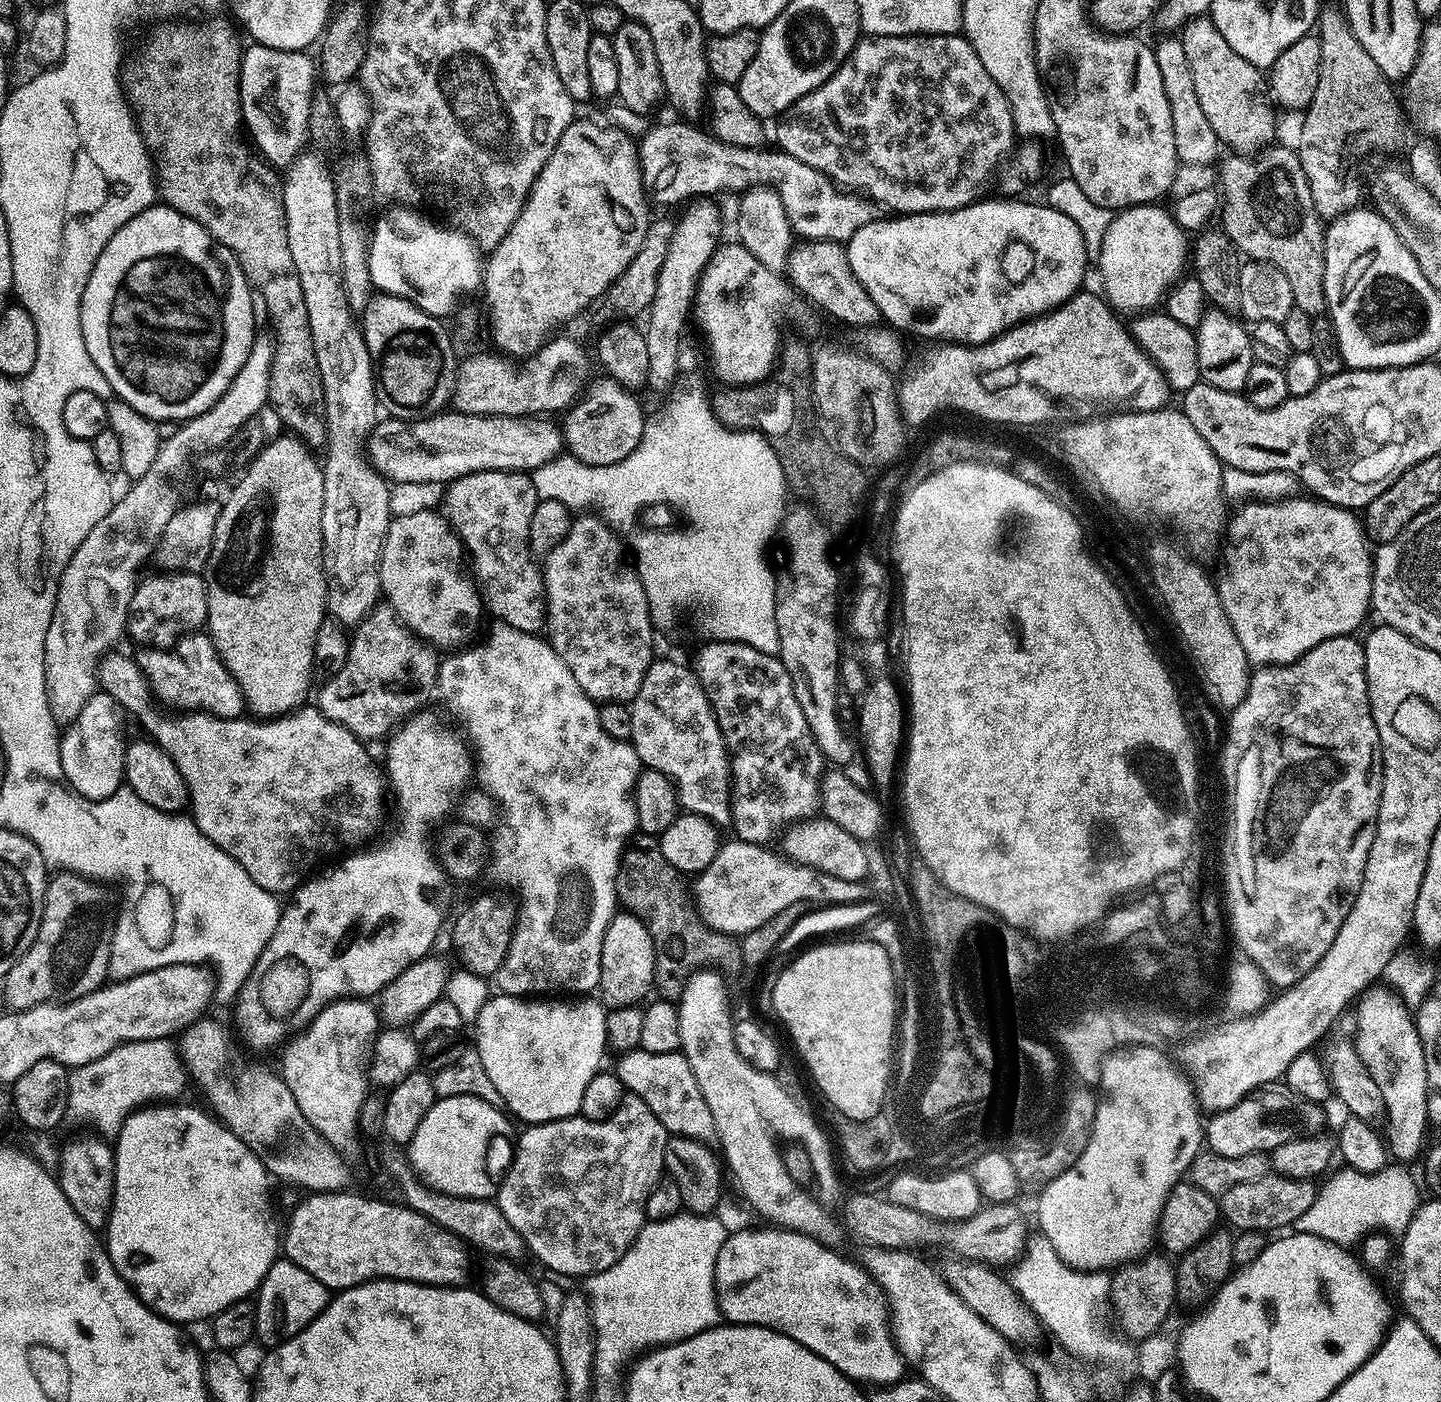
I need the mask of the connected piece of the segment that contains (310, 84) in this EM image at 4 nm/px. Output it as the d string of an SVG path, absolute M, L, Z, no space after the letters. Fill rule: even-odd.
M255 42L249 43L249 45L249 48L247 45L247 47L243 49L240 57L240 114L242 124L250 140L250 135L252 135L253 141L251 140L251 143L254 145L255 151L259 153L267 163L271 164L273 168L284 170L305 151L304 144L306 146L309 143L308 123L310 122L310 106L314 103L314 96L312 95L316 92L316 80L318 81L318 64L313 57L312 60L308 57L309 53L307 51L287 52L286 50L274 50L273 48L267 48Z

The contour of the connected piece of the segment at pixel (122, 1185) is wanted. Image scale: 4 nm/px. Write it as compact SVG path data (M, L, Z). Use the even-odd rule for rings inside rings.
M172 1102L167 1106L145 1106L137 1108L126 1118L120 1131L114 1137L116 1154L116 1177L112 1191L112 1212L108 1215L106 1247L108 1257L114 1262L118 1274L131 1286L138 1299L148 1308L152 1308L159 1316L165 1316L181 1326L189 1326L195 1320L211 1321L213 1317L234 1306L240 1301L247 1301L259 1289L266 1278L270 1266L278 1259L282 1248L282 1228L276 1225L276 1216L272 1213L272 1196L268 1193L270 1177L264 1163L257 1158L225 1124L221 1124L215 1116L203 1107L187 1108L184 1102Z

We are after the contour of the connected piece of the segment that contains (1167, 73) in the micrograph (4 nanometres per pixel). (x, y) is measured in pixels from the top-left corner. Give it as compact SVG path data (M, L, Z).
M1164 34L1160 41L1155 41L1154 51L1158 70L1162 74L1162 87L1166 90L1166 102L1170 102L1170 122L1174 122L1174 150L1176 159L1184 164L1208 164L1215 161L1218 139L1201 103L1198 102L1197 91L1194 90L1193 75L1190 72L1189 60L1179 35Z

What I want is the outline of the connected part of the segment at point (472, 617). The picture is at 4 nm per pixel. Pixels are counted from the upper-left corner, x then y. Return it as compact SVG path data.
M439 511L398 516L388 525L388 537L384 539L380 555L383 599L391 604L411 632L437 649L452 650L471 641L480 624L482 601L466 571L466 553L460 537Z

